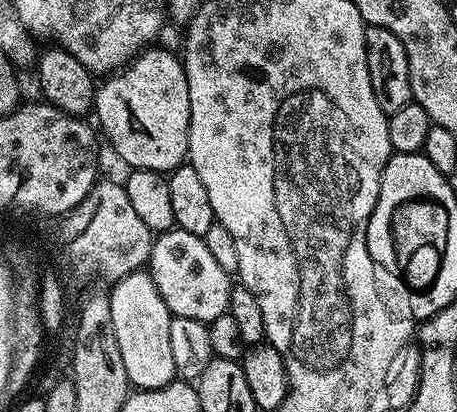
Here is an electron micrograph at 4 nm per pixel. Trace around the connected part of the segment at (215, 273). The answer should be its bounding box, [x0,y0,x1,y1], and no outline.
[147,228,231,324]

